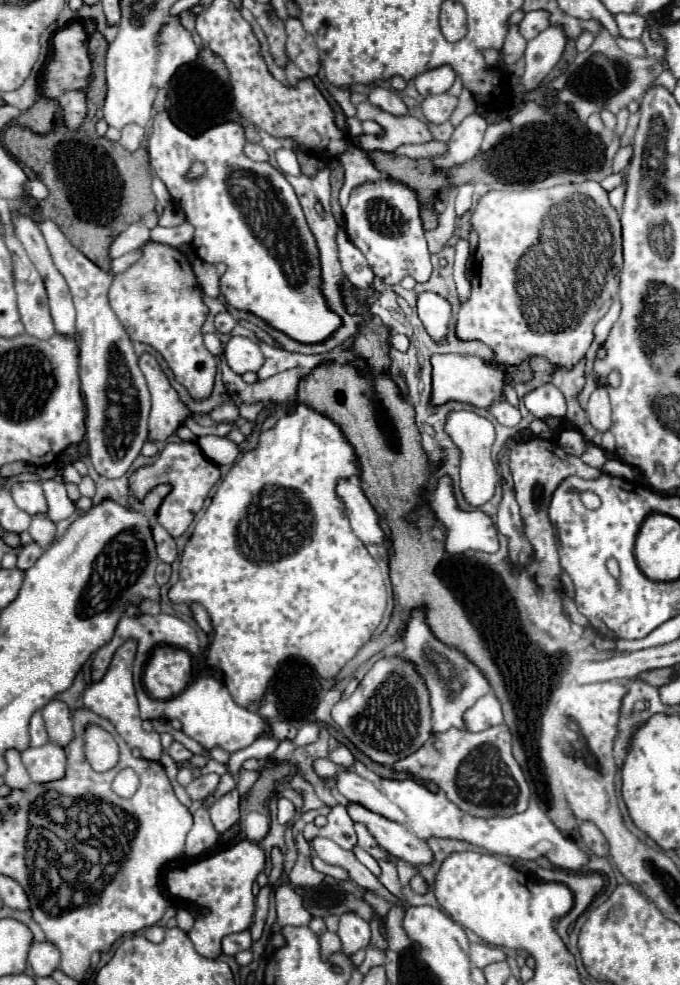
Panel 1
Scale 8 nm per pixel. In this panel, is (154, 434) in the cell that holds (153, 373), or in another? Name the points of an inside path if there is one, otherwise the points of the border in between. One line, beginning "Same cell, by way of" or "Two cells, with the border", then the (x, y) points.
Same cell, by way of (155, 433)

